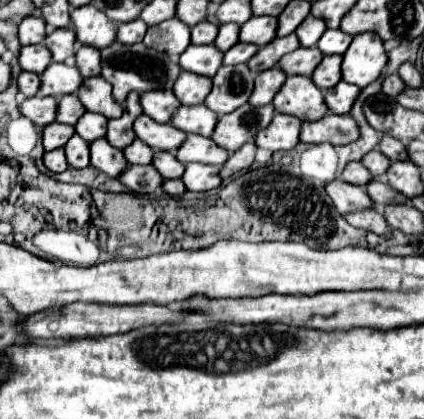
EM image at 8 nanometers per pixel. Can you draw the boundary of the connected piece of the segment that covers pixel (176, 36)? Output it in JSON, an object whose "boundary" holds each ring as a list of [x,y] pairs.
{"boundary":[[[172,17],[168,21],[162,21],[160,25],[148,27],[144,45],[156,51],[164,51],[172,55],[172,59],[176,59],[190,45],[190,27],[182,23],[178,17]]]}

